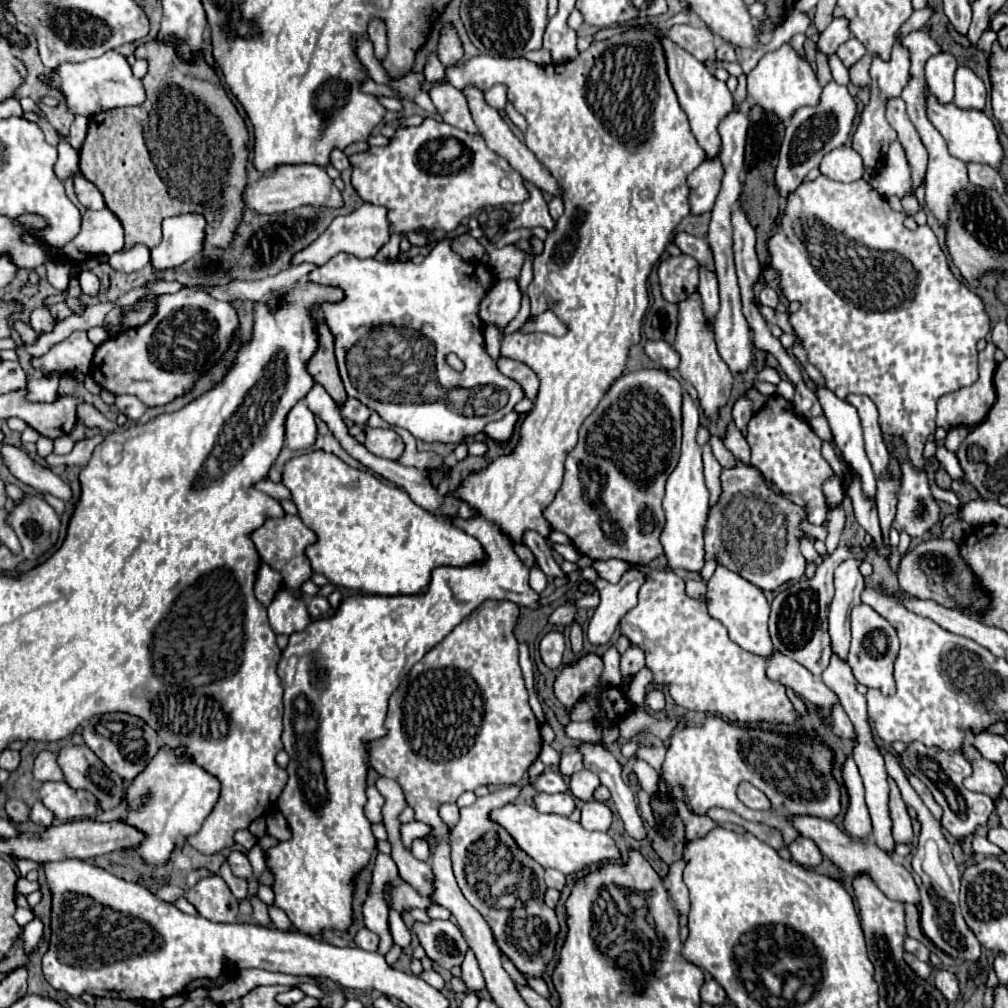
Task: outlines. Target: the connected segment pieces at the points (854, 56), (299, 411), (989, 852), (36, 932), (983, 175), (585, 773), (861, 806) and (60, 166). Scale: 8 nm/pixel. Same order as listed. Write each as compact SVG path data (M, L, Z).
M850 37L846 43L842 43L840 47L838 47L838 51L836 51L836 55L840 57L840 61L844 63L844 67L846 69L850 69L852 65L856 65L860 59L862 59L862 55L866 53L866 49L864 49L864 45L856 39L856 37Z
M298 401L286 417L286 447L292 451L312 449L318 437L318 427L314 413L308 409L306 401Z
M976 835L974 841L972 841L972 845L974 845L974 853L976 855L986 855L986 857L1000 857L1000 855L1004 855L1004 851L1000 851L1000 847L996 847L994 843L990 843L982 835Z
M40 919L30 921L30 923L28 923L28 925L22 929L24 953L26 953L26 955L30 955L30 953L34 953L34 951L36 951L40 937L42 937L42 923L40 923Z
M968 163L968 177L970 183L984 187L984 189L996 189L1000 193L1006 193L1006 183L1002 181L1000 173L988 165L978 165L978 163Z
M582 769L582 771L578 771L576 775L570 777L570 791L572 791L574 797L578 797L582 801L590 801L592 793L598 785L600 785L598 775L588 771L588 769Z
M848 757L848 761L844 763L842 775L844 775L844 785L848 789L848 795L850 795L850 807L844 817L846 833L852 837L866 839L872 831L872 825L870 825L868 807L864 803L864 785L862 785L860 773L856 771L856 763L852 757Z
M60 139L58 145L58 161L54 167L56 175L64 181L66 177L72 177L74 173L78 173L78 153L70 147L70 143L66 139Z

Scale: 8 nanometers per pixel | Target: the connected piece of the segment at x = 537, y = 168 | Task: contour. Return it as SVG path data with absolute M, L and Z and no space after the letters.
M468 87L464 93L468 95L472 119L474 119L476 127L478 127L480 135L482 135L484 141L488 143L488 147L490 147L492 151L496 151L500 157L504 157L504 159L512 165L512 169L516 169L528 183L532 183L534 187L538 187L538 189L544 191L544 193L550 193L552 197L562 199L562 189L560 189L560 185L556 183L556 179L552 179L550 171L548 171L548 169L536 159L536 155L532 155L532 151L528 151L528 147L510 131L510 127L504 123L504 119L498 115L498 111L492 109L490 105L486 105L486 101L484 101L484 97L482 97L482 91Z

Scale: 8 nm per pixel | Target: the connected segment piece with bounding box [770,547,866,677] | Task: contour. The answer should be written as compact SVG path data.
M838 547L826 561L822 561L814 579L800 579L798 583L790 585L786 591L778 593L776 599L772 601L770 637L776 651L804 665L814 677L820 677L830 661L830 635L826 627L828 627L828 607L834 595L832 575L834 569L848 557L864 559L866 551L862 547Z

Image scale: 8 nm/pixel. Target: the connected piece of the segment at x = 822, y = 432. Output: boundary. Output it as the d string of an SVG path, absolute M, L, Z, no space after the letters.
M824 415L816 418L811 418L811 420L807 419L807 422L823 441L832 443L833 436L828 421Z

